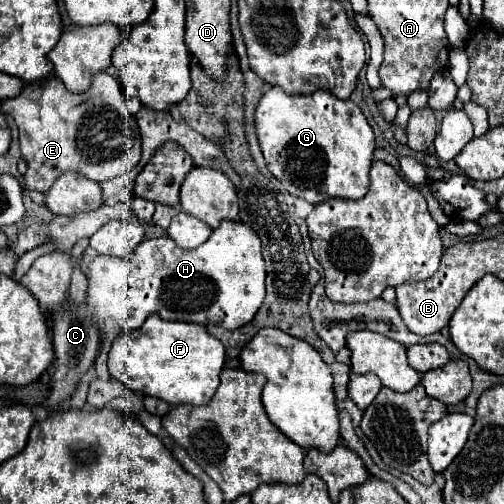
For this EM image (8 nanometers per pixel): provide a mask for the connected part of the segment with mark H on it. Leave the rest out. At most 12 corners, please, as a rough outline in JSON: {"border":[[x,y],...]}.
{"border":[[221,221],[87,263],[95,325],[237,329],[265,297],[259,235]]}

